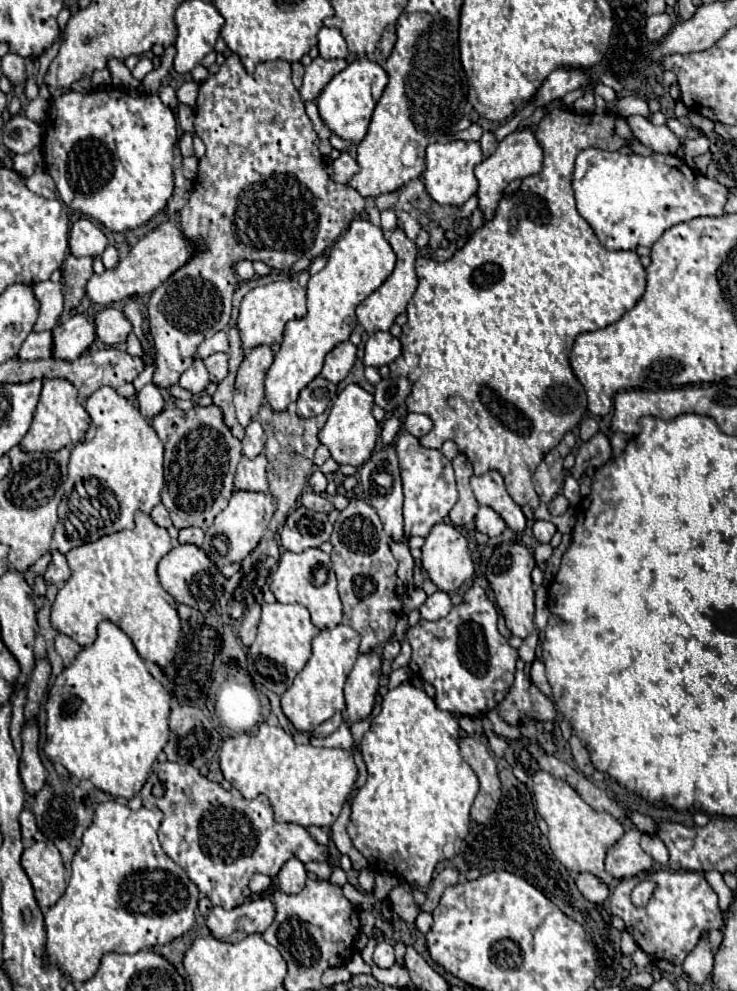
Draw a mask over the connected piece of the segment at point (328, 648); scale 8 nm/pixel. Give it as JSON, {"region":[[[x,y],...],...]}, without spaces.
{"region":[[[339,624],[333,630],[321,630],[313,638],[313,656],[281,696],[281,708],[299,732],[311,732],[313,728],[329,720],[335,712],[345,710],[343,686],[359,656],[359,640],[359,634],[345,624]]]}

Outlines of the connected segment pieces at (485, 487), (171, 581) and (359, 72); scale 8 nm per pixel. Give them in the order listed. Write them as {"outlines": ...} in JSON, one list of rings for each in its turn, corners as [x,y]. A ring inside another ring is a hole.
{"outlines":[[[[493,470],[493,472],[487,472],[485,476],[479,476],[479,478],[473,476],[471,478],[471,488],[473,488],[473,494],[475,494],[477,502],[493,508],[513,532],[523,532],[525,530],[525,516],[523,516],[521,508],[507,494],[505,482],[503,482],[499,472]]],[[[177,544],[161,562],[159,562],[159,582],[179,604],[187,604],[199,612],[207,612],[219,604],[221,592],[225,588],[223,572],[209,560],[203,548],[195,544]]],[[[353,60],[343,72],[339,72],[321,92],[319,100],[317,100],[317,108],[319,114],[323,118],[323,122],[329,126],[329,130],[337,136],[341,136],[347,142],[359,144],[365,134],[367,134],[367,126],[373,114],[373,108],[383,92],[387,84],[387,72],[373,60]]]]}

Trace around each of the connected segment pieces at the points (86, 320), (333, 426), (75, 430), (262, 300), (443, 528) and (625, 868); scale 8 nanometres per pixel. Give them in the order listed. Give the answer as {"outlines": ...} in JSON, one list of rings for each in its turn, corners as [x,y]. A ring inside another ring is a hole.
{"outlines":[[[[85,312],[73,314],[53,330],[53,356],[63,360],[79,358],[95,340],[93,318]]],[[[349,384],[335,400],[335,404],[331,406],[329,418],[323,426],[323,430],[319,432],[319,440],[321,444],[325,444],[331,452],[331,456],[335,458],[337,464],[351,464],[355,468],[363,466],[363,462],[367,462],[371,458],[375,440],[377,440],[377,432],[379,432],[379,424],[373,418],[373,394],[369,394],[367,390],[363,390],[357,384]]],[[[59,378],[45,380],[39,404],[33,414],[31,428],[25,434],[25,438],[21,440],[21,448],[23,448],[23,452],[57,452],[71,444],[79,444],[79,442],[83,442],[83,438],[87,434],[89,422],[91,422],[91,418],[85,412],[85,408],[77,402],[77,390],[69,382],[59,380]]],[[[281,280],[281,282],[271,282],[267,286],[253,288],[241,302],[239,308],[239,320],[237,328],[241,332],[241,346],[247,350],[253,350],[257,346],[271,346],[279,344],[283,340],[283,328],[289,320],[303,318],[307,312],[307,296],[305,288],[297,284],[297,280]]],[[[447,522],[435,524],[429,536],[425,538],[425,544],[421,550],[423,550],[423,558],[421,558],[423,568],[427,570],[429,578],[437,584],[439,590],[455,592],[467,578],[473,576],[473,560],[467,548],[467,538],[453,524],[447,524]]],[[[633,828],[607,850],[605,868],[609,874],[615,878],[629,878],[639,872],[647,872],[653,866],[653,858],[641,850],[639,840],[641,832]]]]}

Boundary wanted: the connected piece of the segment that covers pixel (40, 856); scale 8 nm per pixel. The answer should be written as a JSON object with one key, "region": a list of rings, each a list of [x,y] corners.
{"region":[[[35,842],[33,846],[25,848],[21,866],[27,870],[41,910],[51,908],[67,888],[65,866],[57,846],[53,842]]]}

